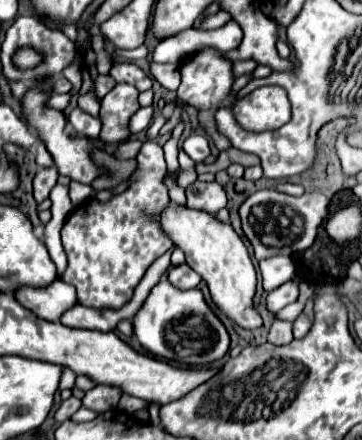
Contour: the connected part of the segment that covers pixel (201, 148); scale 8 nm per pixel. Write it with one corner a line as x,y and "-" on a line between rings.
191,135
183,143
183,151
193,159
193,161
205,161
211,155
209,149
209,139
205,135

